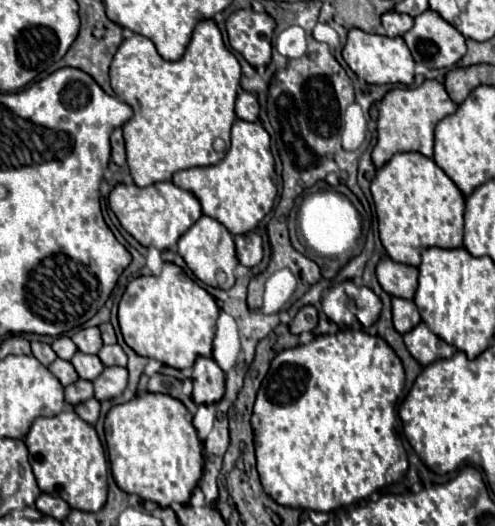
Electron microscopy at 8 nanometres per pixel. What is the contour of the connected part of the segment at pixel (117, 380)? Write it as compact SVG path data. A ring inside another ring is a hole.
M105 367L103 373L93 381L95 397L99 401L111 399L123 393L127 385L127 369L125 367Z

